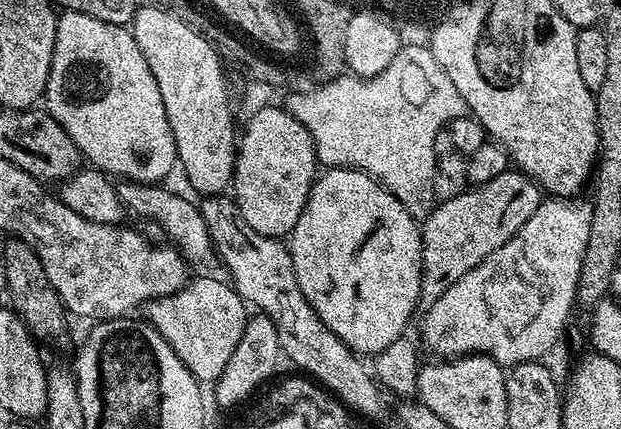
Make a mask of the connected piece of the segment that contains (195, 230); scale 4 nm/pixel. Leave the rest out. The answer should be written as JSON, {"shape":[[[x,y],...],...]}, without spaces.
{"shape":[[[123,180],[115,183],[116,191],[120,197],[125,211],[137,214],[142,220],[156,222],[164,229],[167,241],[175,246],[189,263],[204,262],[214,254],[212,237],[208,231],[208,225],[200,214],[199,205],[172,190],[163,190],[160,184],[145,184],[143,182],[125,182]]]}

